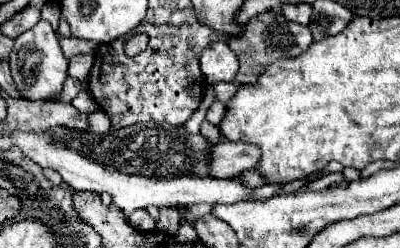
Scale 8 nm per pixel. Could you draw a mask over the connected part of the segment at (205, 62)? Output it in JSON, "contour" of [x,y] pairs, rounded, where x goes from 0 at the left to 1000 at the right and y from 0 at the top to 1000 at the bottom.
{"contour":[[[535,169],[500,218],[500,282],[520,339],[580,331],[595,290],[595,234],[565,169]]]}

